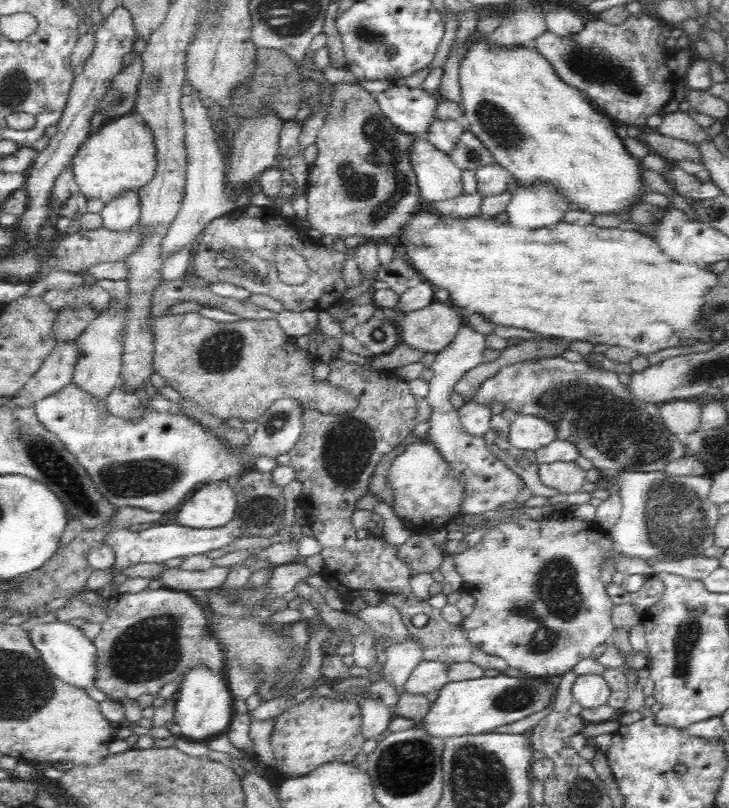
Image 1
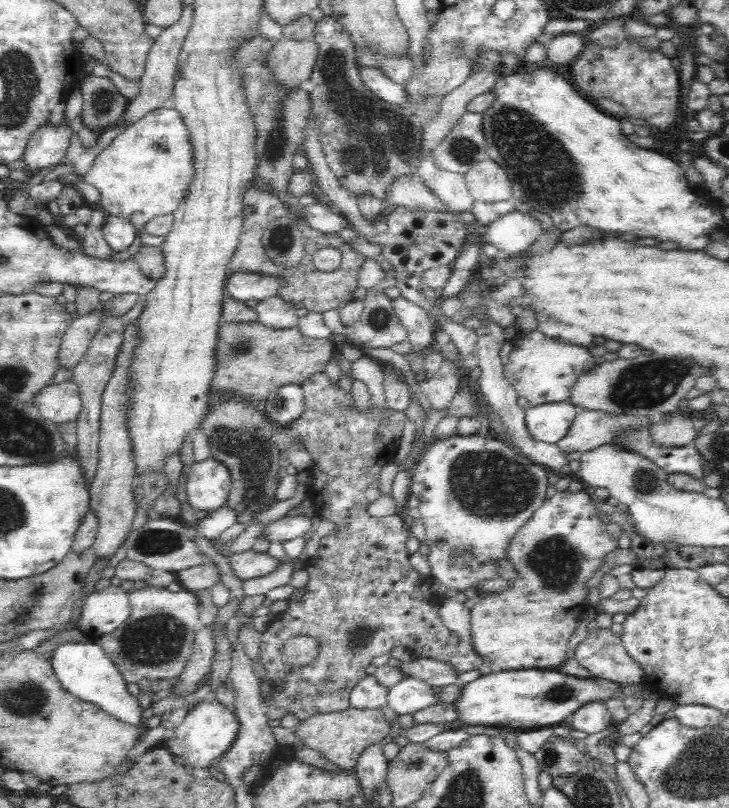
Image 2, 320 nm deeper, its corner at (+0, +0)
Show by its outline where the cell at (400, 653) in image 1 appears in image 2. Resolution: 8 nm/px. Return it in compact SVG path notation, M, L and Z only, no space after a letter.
M366 675L349 694L349 706L358 710L381 709L386 704L388 689L374 675Z

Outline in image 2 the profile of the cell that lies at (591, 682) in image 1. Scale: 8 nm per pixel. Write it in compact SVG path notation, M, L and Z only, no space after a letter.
M591 702L585 704L573 714L573 718L571 732L574 733L578 730L580 734L584 732L585 736L598 734L616 726L604 703Z

